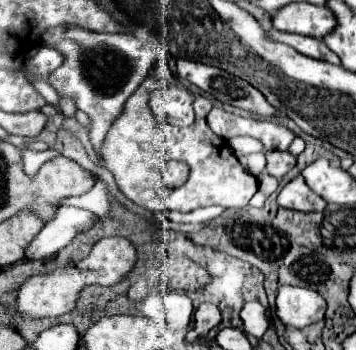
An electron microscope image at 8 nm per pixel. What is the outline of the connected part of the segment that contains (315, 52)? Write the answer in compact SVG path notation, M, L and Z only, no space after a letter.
M268 30L266 34L268 34L270 40L288 44L288 46L296 48L298 52L302 52L304 56L310 56L310 58L316 58L316 60L326 60L326 62L332 62L332 64L340 64L338 56L320 38L302 36L302 34L288 34L288 32L278 32L278 30Z

